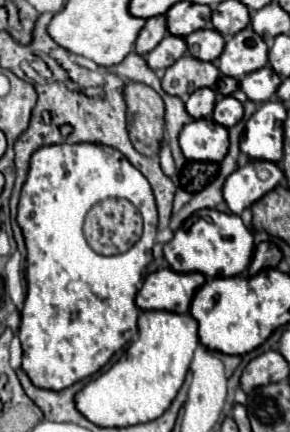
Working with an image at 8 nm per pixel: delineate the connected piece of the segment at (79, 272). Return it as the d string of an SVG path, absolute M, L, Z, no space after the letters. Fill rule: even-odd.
M59 143L59 145L43 145L39 147L31 159L29 159L29 173L27 173L27 181L23 183L23 189L21 189L21 197L19 197L19 209L17 209L17 223L21 227L21 233L25 237L25 245L27 245L27 299L25 299L25 305L23 305L23 311L21 311L21 327L19 327L19 339L21 339L21 347L23 347L23 369L25 373L31 377L31 381L37 385L37 387L43 387L43 389L53 389L53 391L61 391L65 387L69 387L71 383L77 383L93 373L97 373L109 359L115 351L119 351L135 333L137 333L137 305L135 305L135 295L139 291L139 285L141 285L141 279L143 279L143 271L145 267L151 263L153 255L151 255L151 249L155 245L155 235L157 235L157 205L155 205L155 197L153 197L153 191L149 187L149 181L145 179L145 175L135 169L129 159L125 159L125 155L113 147L107 147L107 145L101 145L101 143ZM107 197L123 197L127 201L131 201L137 209L141 209L141 215L143 215L143 223L145 223L145 229L143 229L143 235L141 239L125 253L119 253L119 255L111 255L111 257L101 257L99 253L95 253L85 237L83 237L83 219L87 215L87 211L101 199L107 199Z

